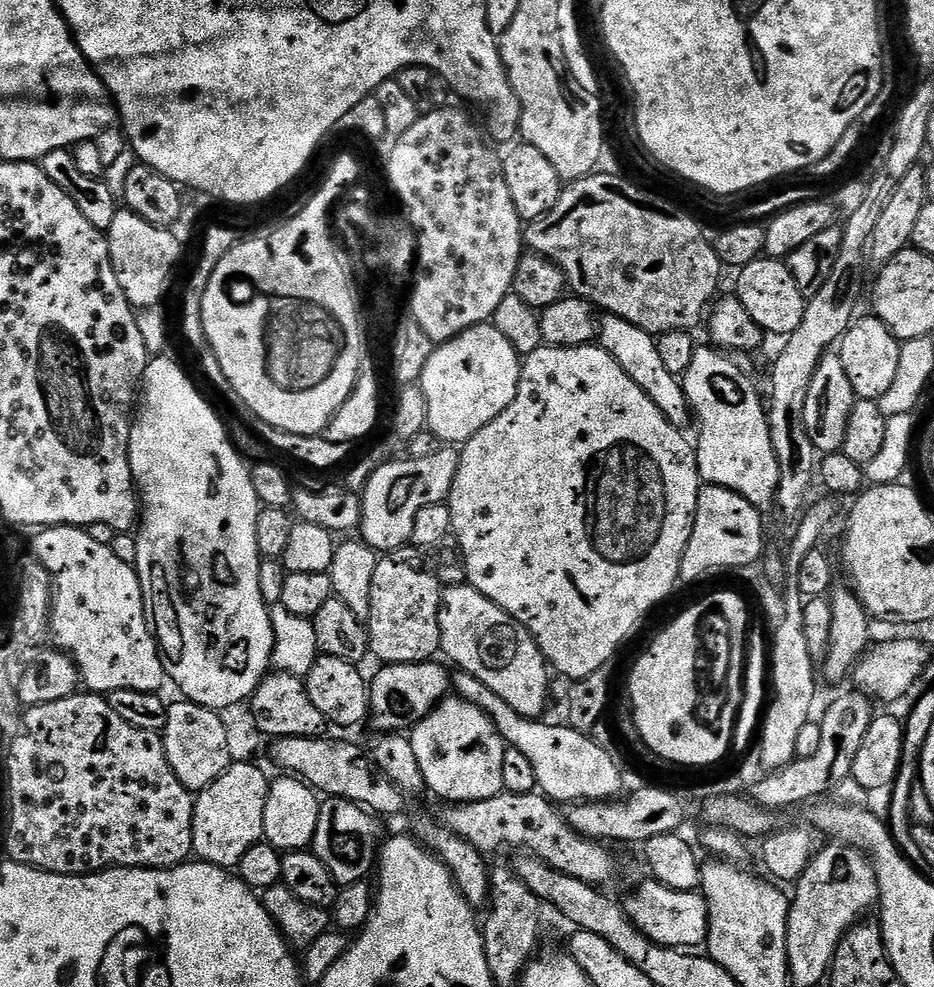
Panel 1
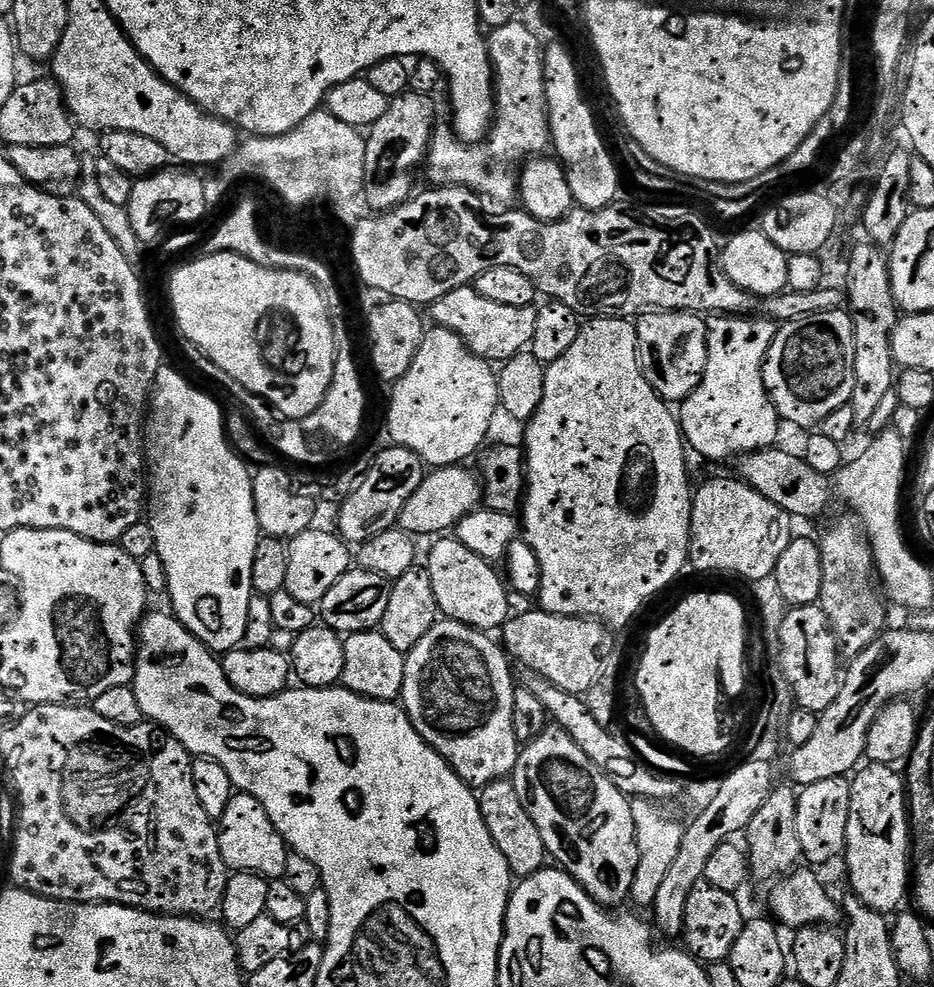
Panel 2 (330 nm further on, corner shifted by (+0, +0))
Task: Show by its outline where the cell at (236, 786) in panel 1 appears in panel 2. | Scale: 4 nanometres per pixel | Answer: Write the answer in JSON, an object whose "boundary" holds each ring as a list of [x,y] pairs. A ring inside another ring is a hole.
{"boundary":[[[243,794],[233,795],[232,801],[226,806],[226,814],[222,814],[222,818],[218,821],[218,831],[222,858],[233,873],[250,872],[254,876],[262,876],[269,881],[279,880],[287,873],[290,849],[284,843],[282,834],[278,834],[274,822],[270,822],[270,814],[266,814],[266,810],[254,797]]]}

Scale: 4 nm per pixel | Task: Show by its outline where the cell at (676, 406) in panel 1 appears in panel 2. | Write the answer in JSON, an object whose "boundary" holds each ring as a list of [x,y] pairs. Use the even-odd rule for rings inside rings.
{"boundary":[[[475,287],[450,288],[440,297],[438,302],[430,306],[433,325],[450,330],[462,338],[462,342],[475,356],[489,362],[506,362],[512,356],[525,351],[534,338],[537,309],[533,306],[502,306],[498,302],[490,302],[490,298],[482,298]]]}

